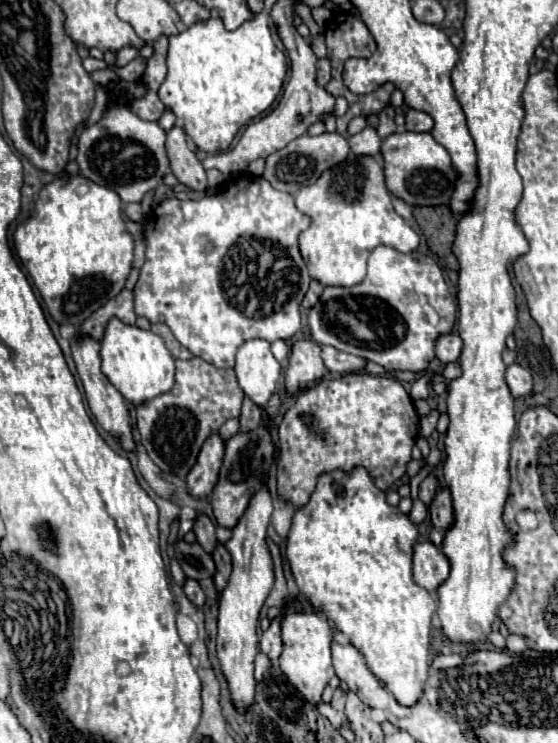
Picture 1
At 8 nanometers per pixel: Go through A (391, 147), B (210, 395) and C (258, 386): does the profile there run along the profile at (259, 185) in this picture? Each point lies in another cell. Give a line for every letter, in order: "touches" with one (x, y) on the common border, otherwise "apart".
A: apart
B: touches (209, 362)
C: touches (246, 342)

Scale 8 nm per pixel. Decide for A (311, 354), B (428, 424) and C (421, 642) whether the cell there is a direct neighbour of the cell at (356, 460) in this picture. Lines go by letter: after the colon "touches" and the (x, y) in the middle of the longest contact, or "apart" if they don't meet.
A: touches (309, 386)
B: touches (418, 426)
C: touches (343, 472)

